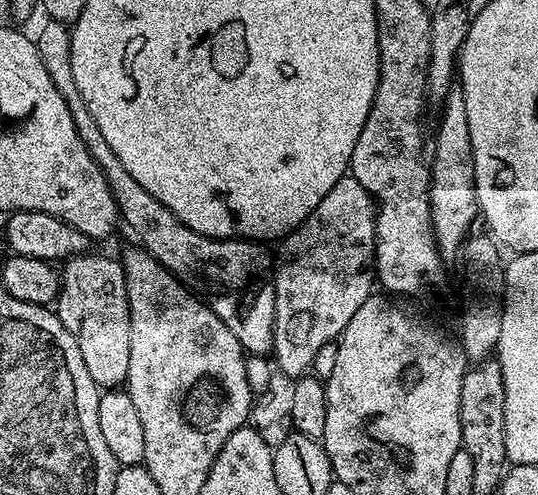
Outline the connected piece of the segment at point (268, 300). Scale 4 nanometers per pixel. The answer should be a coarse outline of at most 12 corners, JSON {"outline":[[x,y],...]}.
{"outline":[[68,25],[34,41],[124,223],[247,354],[275,348],[272,255],[194,232],[125,171],[73,77]]}

